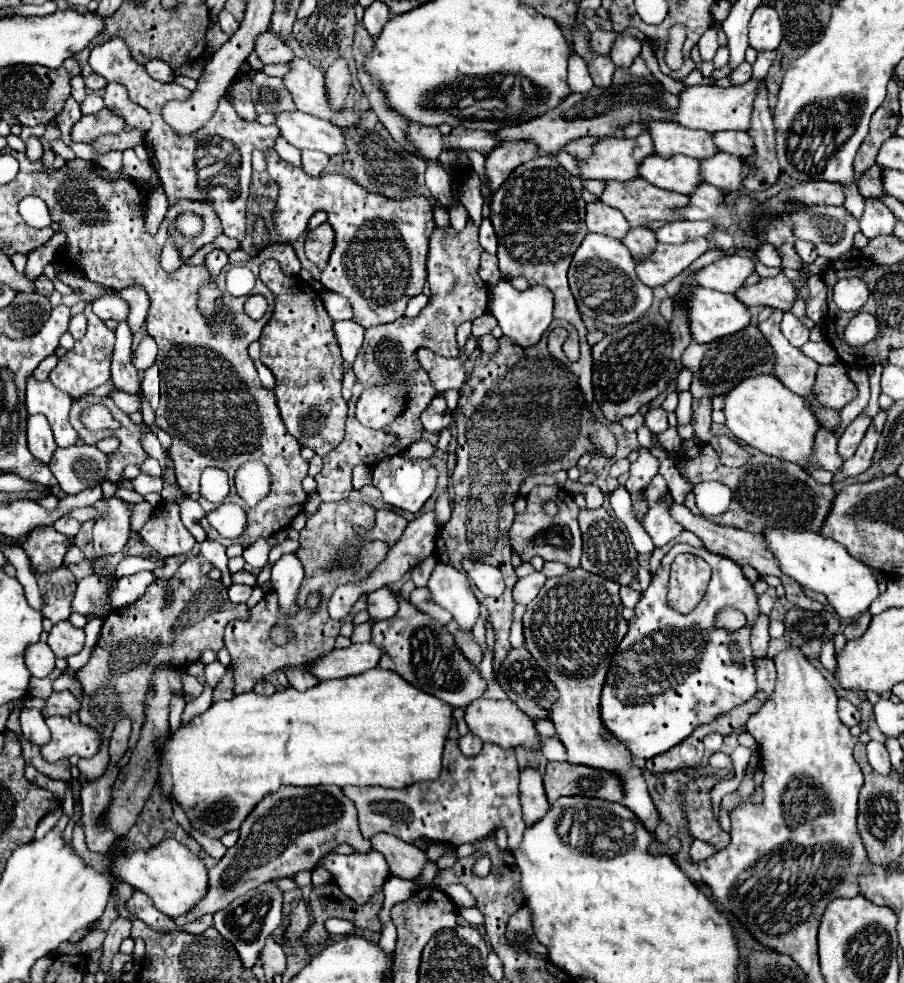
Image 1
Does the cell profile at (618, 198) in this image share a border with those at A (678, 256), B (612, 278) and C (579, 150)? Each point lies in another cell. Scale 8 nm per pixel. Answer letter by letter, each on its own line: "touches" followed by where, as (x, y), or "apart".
A: apart
B: apart
C: apart

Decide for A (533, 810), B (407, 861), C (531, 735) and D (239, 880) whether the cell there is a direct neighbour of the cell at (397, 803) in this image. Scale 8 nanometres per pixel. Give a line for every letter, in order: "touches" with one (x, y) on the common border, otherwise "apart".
A: touches (520, 800)
B: touches (393, 835)
C: touches (500, 745)
D: touches (357, 813)

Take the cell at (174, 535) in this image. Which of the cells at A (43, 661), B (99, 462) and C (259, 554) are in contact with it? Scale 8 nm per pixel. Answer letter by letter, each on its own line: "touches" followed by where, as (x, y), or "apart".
A: apart
B: apart
C: apart

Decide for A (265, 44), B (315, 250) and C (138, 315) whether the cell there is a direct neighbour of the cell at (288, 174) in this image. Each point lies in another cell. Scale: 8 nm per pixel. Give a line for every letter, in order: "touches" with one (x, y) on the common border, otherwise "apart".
A: apart
B: touches (332, 243)
C: apart

